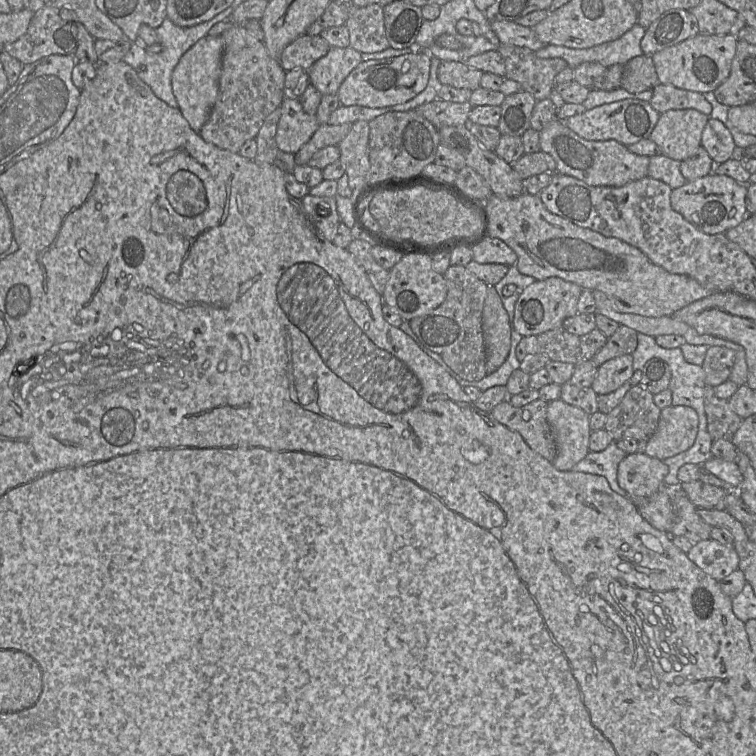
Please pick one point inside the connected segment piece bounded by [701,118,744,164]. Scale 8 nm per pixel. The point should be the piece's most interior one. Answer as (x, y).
(717, 140)

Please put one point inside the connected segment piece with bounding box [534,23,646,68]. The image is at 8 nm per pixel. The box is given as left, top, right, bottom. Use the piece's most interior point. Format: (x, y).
(620, 51)

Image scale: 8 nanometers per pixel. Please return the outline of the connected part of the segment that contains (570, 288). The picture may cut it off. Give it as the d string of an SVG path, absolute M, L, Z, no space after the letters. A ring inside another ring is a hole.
M559 277L536 280L524 288L516 302L513 328L522 336L539 334L562 327L566 319L578 313L578 300L583 291L579 285Z

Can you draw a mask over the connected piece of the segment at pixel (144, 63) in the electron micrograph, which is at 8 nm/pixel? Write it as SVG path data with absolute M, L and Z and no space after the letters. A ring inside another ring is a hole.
M232 5L231 7L220 12L212 19L199 23L194 26L182 27L176 25L168 17L166 17L162 24L156 28L156 33L158 36L158 43L162 46L162 50L157 53L150 53L147 51L146 47L136 40L132 42L129 51L123 57L122 61L126 62L128 65L132 66L138 73L139 77L150 86L154 94L169 106L178 108L177 99L172 90L171 78L172 73L176 65L178 64L182 55L190 49L198 40L207 36L209 30L217 23L222 21L228 21L231 13L237 5Z

